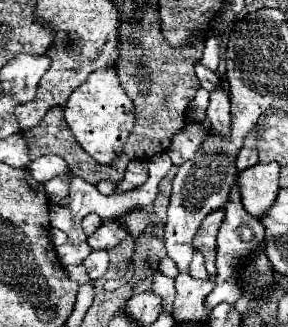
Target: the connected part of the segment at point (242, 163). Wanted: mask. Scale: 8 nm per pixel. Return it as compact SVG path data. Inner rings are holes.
M243 147L243 149L239 151L239 155L237 155L237 169L239 169L239 171L249 169L249 167L253 167L253 165L257 165L257 163L259 163L259 159L257 159L257 151L255 151L255 149Z

